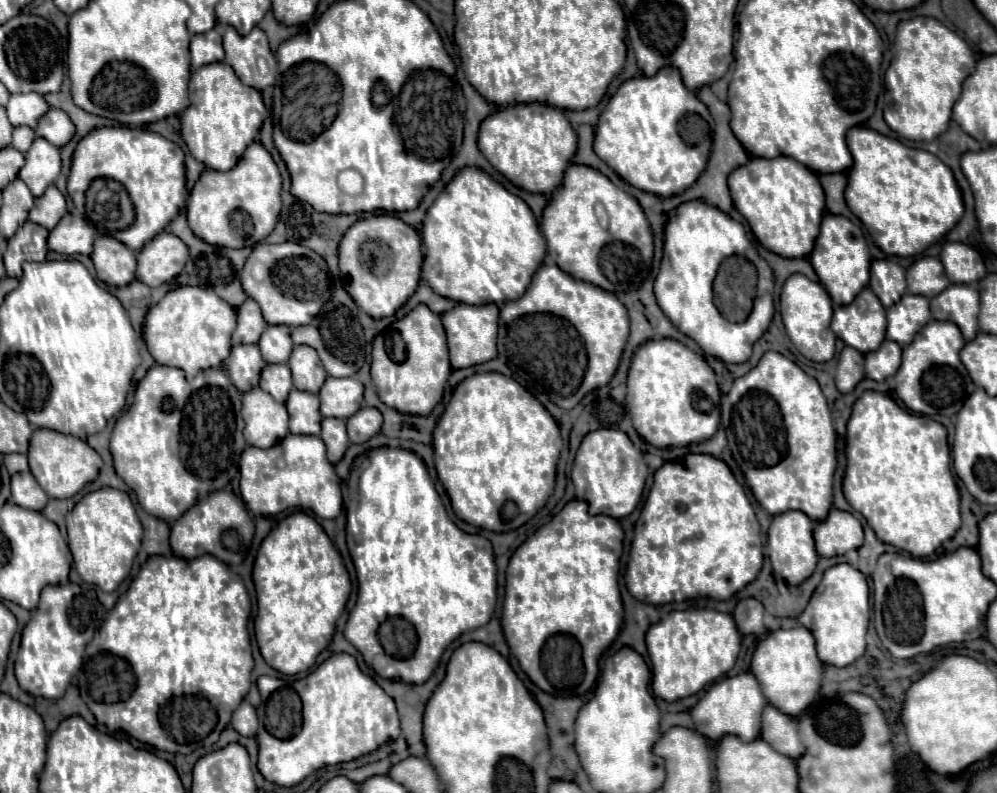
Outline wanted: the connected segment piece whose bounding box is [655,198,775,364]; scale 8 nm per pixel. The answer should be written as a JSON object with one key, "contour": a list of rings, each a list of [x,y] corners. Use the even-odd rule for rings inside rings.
{"contour":[[[697,198],[697,200],[689,200],[679,204],[677,208],[667,212],[667,224],[665,224],[665,246],[663,246],[663,260],[661,260],[661,268],[659,274],[655,278],[655,298],[659,308],[665,312],[665,316],[689,338],[693,338],[701,350],[705,354],[711,354],[727,364],[741,364],[747,362],[751,352],[753,352],[753,344],[763,336],[763,332],[767,330],[771,318],[773,318],[773,272],[767,264],[765,258],[761,258],[753,244],[749,242],[745,228],[735,222],[731,216],[727,216],[725,212],[721,212],[719,208],[707,204],[705,200]],[[729,252],[737,252],[739,256],[749,256],[749,260],[753,260],[753,264],[757,264],[757,272],[761,276],[759,280],[759,292],[755,297],[755,306],[749,317],[742,323],[732,323],[724,319],[717,312],[717,308],[713,302],[713,281],[717,274],[717,270],[721,262],[729,257]]]}

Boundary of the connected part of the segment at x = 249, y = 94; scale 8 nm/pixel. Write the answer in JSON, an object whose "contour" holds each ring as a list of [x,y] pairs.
{"contour":[[[213,62],[191,74],[189,108],[179,116],[181,136],[195,160],[213,170],[229,170],[241,158],[241,152],[257,138],[268,116],[259,90],[245,86],[229,64]]]}

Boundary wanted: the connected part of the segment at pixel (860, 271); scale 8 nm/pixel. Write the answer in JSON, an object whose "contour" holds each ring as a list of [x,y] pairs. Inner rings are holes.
{"contour":[[[825,214],[821,222],[821,232],[815,240],[815,248],[809,254],[809,262],[815,268],[821,284],[829,292],[833,304],[849,304],[861,292],[861,288],[867,286],[869,282],[869,252],[865,244],[865,236],[861,226],[851,222],[845,216],[835,216],[835,214]]]}

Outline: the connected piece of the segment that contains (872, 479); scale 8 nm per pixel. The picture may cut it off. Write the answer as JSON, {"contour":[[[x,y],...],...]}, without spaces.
{"contour":[[[873,390],[863,392],[863,396],[853,404],[847,422],[847,468],[843,476],[843,494],[853,510],[865,516],[879,540],[911,552],[915,558],[933,554],[961,526],[959,490],[951,474],[947,428],[929,416],[915,416],[887,394]]]}

